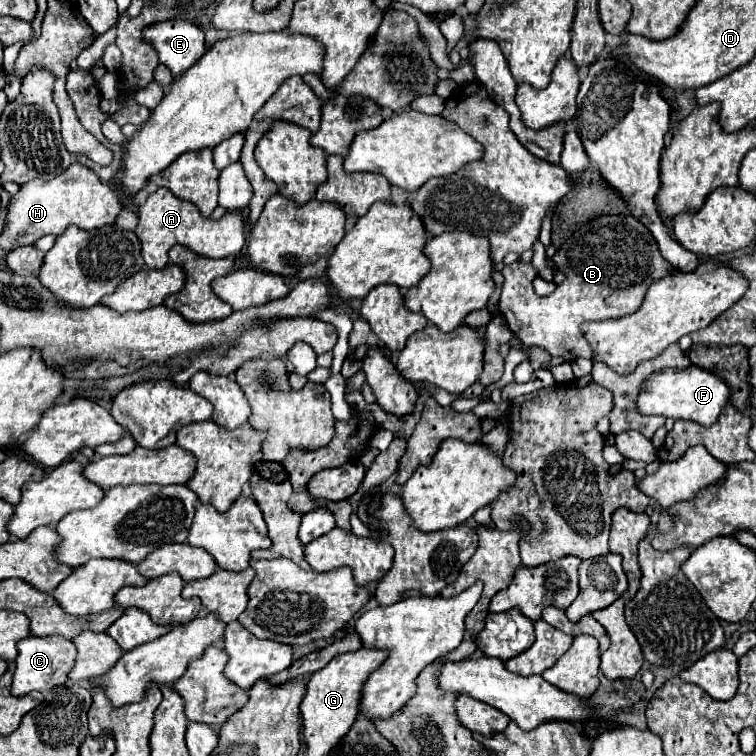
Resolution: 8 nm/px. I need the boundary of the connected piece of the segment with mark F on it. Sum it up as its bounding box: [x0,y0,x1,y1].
[637,365,731,427]

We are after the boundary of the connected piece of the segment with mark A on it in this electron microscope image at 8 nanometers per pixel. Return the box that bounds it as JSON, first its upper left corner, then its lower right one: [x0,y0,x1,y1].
[135,187,245,269]

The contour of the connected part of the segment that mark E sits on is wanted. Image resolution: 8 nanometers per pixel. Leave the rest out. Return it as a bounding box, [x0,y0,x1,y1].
[143,19,205,77]

